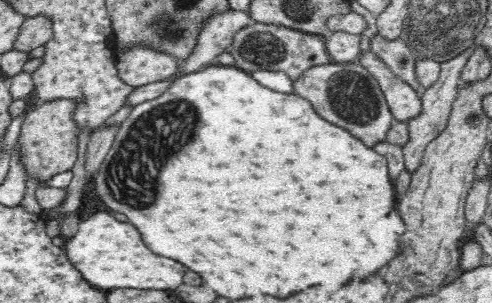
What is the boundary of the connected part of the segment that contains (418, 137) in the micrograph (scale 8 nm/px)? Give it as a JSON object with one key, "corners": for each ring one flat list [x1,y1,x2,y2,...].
{"corners":[[476,45,469,47,469,49,465,50,465,53,458,54,457,57,453,57,452,59,449,59,449,61,441,62,441,73,438,80,419,95,421,109,415,117,406,121,408,125,409,141,402,148,404,169,411,172,411,174,417,171,417,168,423,159,427,144,435,140,435,137,440,135,440,131,446,126,452,110,453,101,455,101,457,97,460,73,464,68,469,54,474,50,475,46]]}

